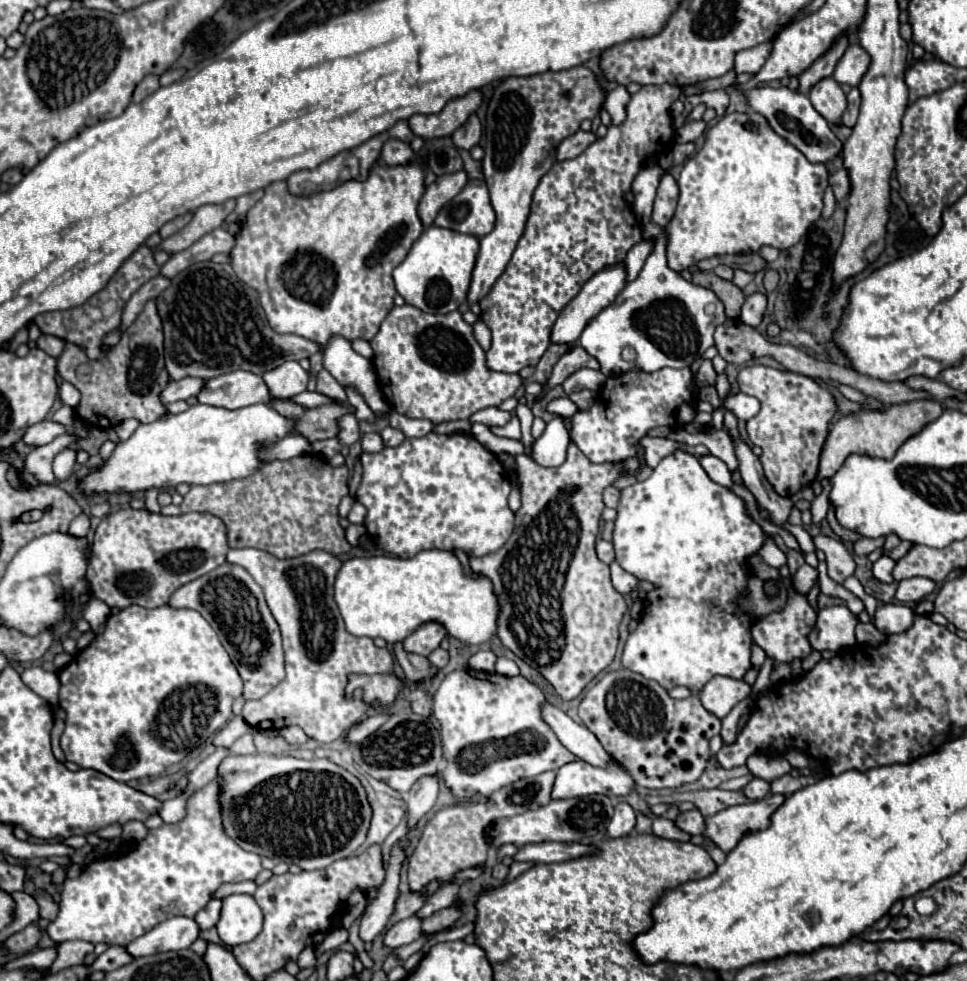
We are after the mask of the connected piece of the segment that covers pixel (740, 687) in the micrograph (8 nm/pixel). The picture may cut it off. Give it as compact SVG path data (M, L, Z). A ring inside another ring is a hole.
M714 676L698 694L702 706L720 720L744 698L750 696L750 686L744 680Z

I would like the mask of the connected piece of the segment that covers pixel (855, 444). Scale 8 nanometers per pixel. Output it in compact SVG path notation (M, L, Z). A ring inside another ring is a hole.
M916 400L916 402L904 402L904 404L892 404L888 406L886 412L874 412L874 410L860 410L856 416L844 416L842 420L838 420L828 438L826 444L822 446L822 456L820 456L820 466L818 466L818 476L816 480L824 480L824 478L832 478L838 468L844 464L844 460L850 454L866 454L866 456L874 456L874 458L884 458L884 460L892 460L894 452L914 434L918 434L926 424L930 424L930 420L938 420L938 416L944 412L942 404L938 404L936 400Z

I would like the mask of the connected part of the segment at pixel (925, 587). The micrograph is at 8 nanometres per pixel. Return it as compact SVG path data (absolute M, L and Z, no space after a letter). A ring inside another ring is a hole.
M910 578L900 580L894 598L904 604L916 604L934 592L936 584L930 578Z

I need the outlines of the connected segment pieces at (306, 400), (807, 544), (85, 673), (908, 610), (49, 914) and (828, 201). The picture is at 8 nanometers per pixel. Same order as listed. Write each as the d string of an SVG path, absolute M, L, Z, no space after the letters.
M306 390L306 392L302 392L302 394L298 394L298 396L292 396L290 398L292 402L296 402L298 406L306 406L306 408L316 408L316 406L324 406L324 404L334 404L334 400L330 400L328 396L322 396L320 392L310 392L310 390Z
M786 523L785 525L781 526L781 528L790 532L796 538L801 550L804 553L816 552L813 538L804 529L803 526L791 525Z
M168 604L154 608L154 610L148 610L142 606L128 606L128 608L120 610L118 614L112 614L106 622L104 632L96 634L96 638L90 642L88 648L80 650L68 666L58 670L58 680L60 680L58 704L66 712L66 720L64 720L66 728L60 736L60 746L66 754L66 760L78 764L80 768L90 768L90 770L102 772L118 782L130 782L130 780L140 780L140 778L158 778L172 764L182 762L188 752L192 752L196 746L204 744L216 730L220 730L222 726L228 724L228 720L232 718L232 702L234 702L234 698L238 698L242 694L242 678L240 678L238 670L234 668L228 652L220 644L212 626L196 610L170 608Z
M878 604L874 624L884 634L906 632L910 624L914 624L914 608L904 604Z
M38 892L34 894L34 898L38 900L38 906L40 906L40 918L54 920L58 914L58 904L52 900L52 896L46 892Z
M828 186L825 190L823 203L824 208L821 217L828 219L832 216L836 206L836 199L830 186Z

